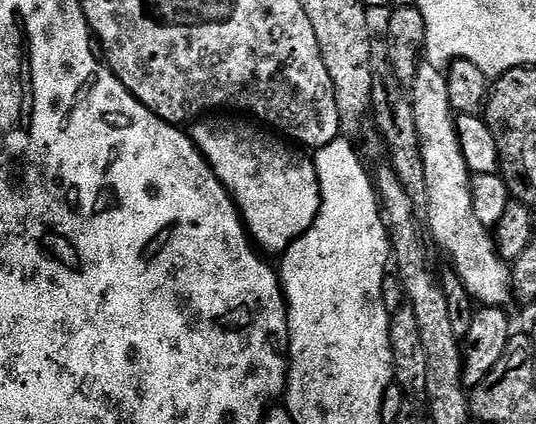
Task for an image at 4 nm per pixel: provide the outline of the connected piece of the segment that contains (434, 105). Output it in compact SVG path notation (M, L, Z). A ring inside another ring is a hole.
M420 63L409 95L417 118L417 134L421 138L421 158L425 158L425 186L429 186L425 215L431 227L430 239L435 239L440 250L451 259L464 290L473 299L480 300L483 306L506 305L506 300L510 301L513 296L512 269L499 255L488 225L483 224L475 213L471 193L473 174L467 168L465 154L461 154L461 142L455 129L457 116L451 110L444 69Z

